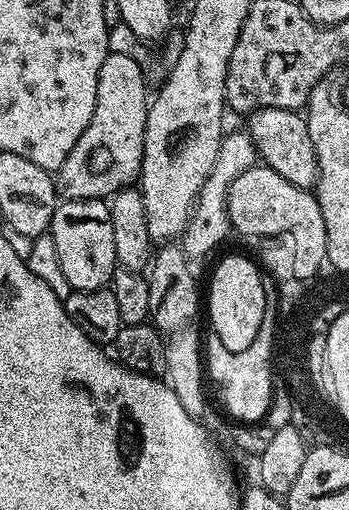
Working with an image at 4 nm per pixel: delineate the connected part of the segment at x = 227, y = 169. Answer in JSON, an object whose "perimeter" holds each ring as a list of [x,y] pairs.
{"perimeter":[[[227,133],[220,144],[220,152],[216,156],[216,164],[212,164],[212,172],[208,172],[208,180],[198,193],[198,200],[194,204],[194,213],[190,216],[190,223],[186,226],[186,231],[182,233],[180,245],[186,257],[191,260],[202,258],[205,254],[210,254],[229,234],[232,234],[230,217],[226,201],[232,180],[240,176],[240,172],[248,172],[259,161],[258,151],[254,148],[254,142],[249,133],[242,134]]]}

